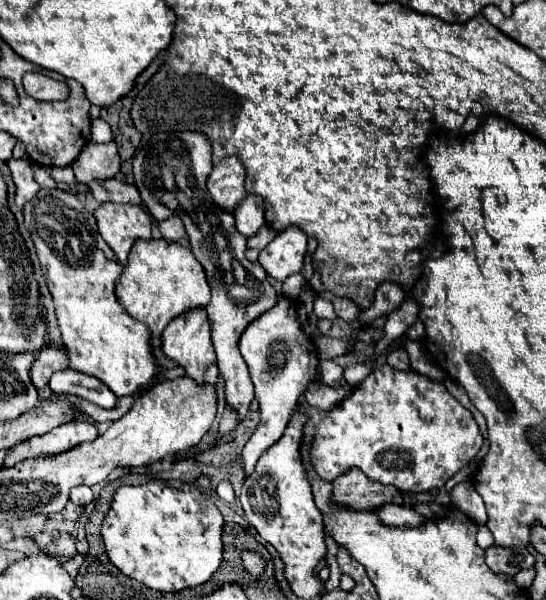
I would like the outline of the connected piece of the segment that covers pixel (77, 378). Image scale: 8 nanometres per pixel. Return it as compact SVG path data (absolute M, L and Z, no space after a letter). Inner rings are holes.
M60 370L60 372L52 374L50 388L52 388L52 392L66 392L66 394L80 396L84 400L94 402L100 408L114 408L114 404L118 400L112 394L112 390L108 390L108 386L104 386L104 382L100 382L94 376L76 372L76 370Z

